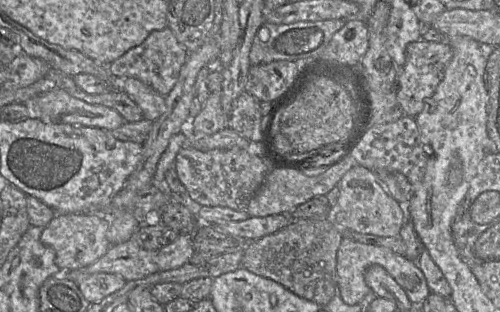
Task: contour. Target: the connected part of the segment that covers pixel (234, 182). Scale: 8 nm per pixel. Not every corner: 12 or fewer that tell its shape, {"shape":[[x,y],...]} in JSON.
{"shape":[[185,145],[173,167],[198,206],[246,210],[269,173],[240,148]]}

